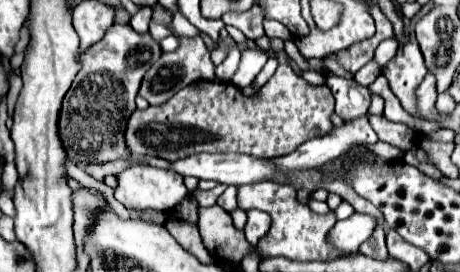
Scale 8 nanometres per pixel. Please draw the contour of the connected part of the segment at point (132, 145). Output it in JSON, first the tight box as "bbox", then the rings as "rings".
{"bbox":[125,64,333,162],"rings":[[[279,64],[277,72],[269,78],[269,82],[257,92],[257,98],[245,98],[241,88],[227,84],[227,82],[209,82],[197,80],[193,86],[185,86],[173,98],[163,102],[161,106],[149,106],[145,110],[135,110],[129,118],[125,140],[131,152],[143,156],[157,156],[169,162],[177,158],[187,158],[189,154],[201,152],[239,152],[239,154],[253,154],[257,158],[277,158],[291,154],[303,142],[327,134],[333,114],[333,94],[327,86],[311,86],[299,74],[293,72],[289,64]]]}

